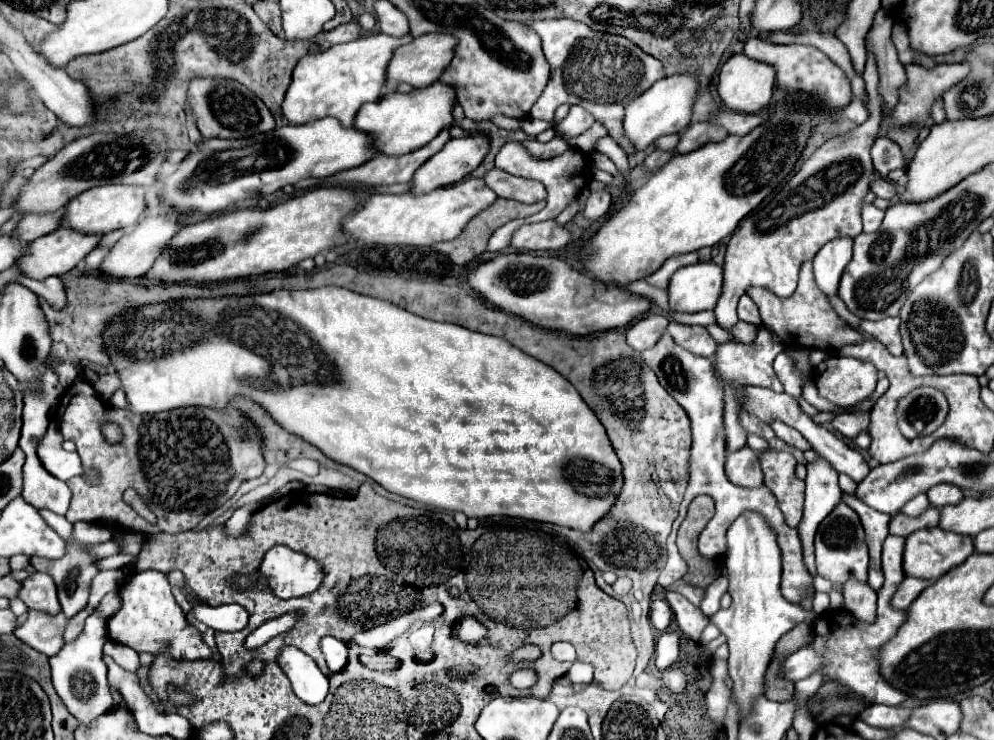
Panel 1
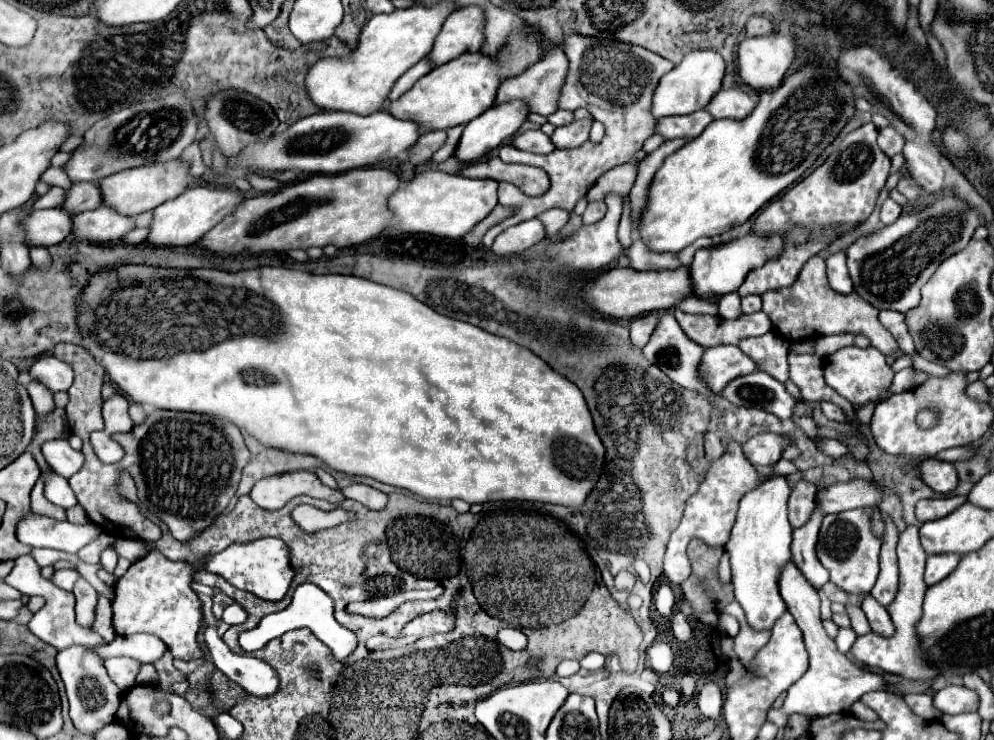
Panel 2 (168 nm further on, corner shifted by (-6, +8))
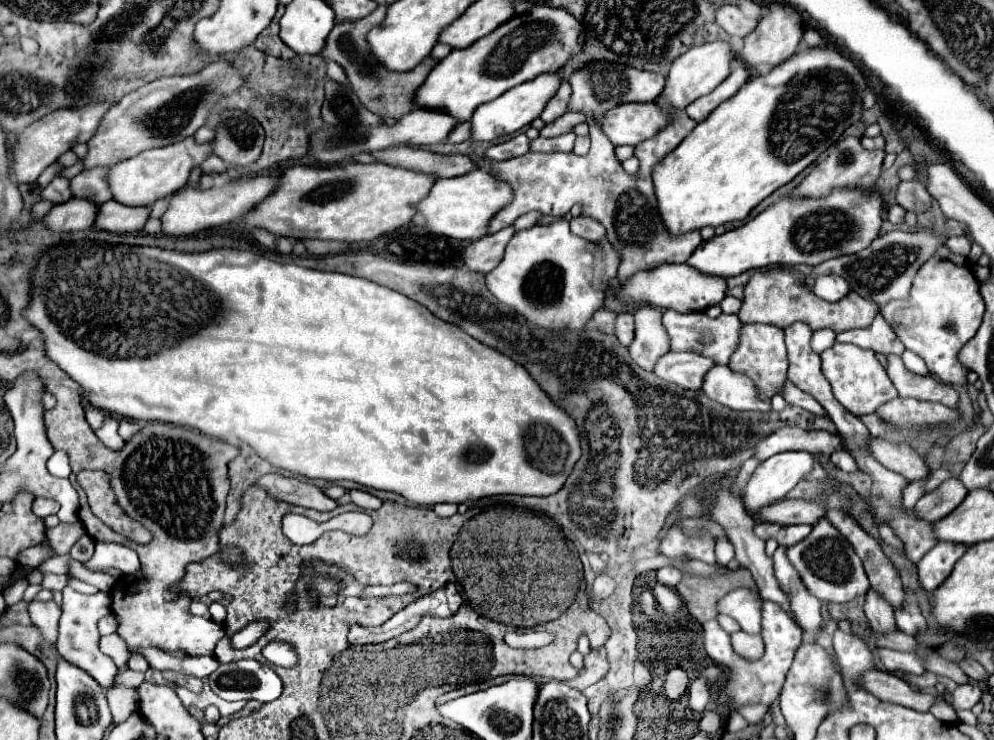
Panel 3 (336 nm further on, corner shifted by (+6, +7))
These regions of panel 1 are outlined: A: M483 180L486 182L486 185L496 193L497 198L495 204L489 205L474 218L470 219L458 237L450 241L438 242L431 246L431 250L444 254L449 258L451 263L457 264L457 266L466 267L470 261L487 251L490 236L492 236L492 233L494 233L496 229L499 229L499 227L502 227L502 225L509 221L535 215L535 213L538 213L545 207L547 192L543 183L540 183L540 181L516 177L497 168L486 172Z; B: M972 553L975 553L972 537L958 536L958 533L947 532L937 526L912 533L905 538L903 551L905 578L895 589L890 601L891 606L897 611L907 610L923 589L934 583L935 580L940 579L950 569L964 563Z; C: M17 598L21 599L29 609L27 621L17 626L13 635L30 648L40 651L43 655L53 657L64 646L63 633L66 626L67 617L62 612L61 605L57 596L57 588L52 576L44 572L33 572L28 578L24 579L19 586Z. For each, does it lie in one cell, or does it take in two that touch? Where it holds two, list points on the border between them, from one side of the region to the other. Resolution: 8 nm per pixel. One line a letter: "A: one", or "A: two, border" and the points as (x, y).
A: two, border (497, 197), (511, 198), (527, 203), (544, 200)
B: two, border (905, 577), (915, 576), (919, 579), (934, 580)
C: two, border (29, 610), (45, 612), (51, 615), (57, 615), (61, 612)

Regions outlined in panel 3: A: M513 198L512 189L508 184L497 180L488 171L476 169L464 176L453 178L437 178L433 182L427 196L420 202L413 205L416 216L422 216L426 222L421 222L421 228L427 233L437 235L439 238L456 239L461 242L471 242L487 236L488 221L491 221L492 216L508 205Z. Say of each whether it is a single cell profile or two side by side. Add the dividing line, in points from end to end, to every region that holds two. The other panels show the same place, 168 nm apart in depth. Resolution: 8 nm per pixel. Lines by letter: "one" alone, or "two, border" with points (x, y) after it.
A: one

